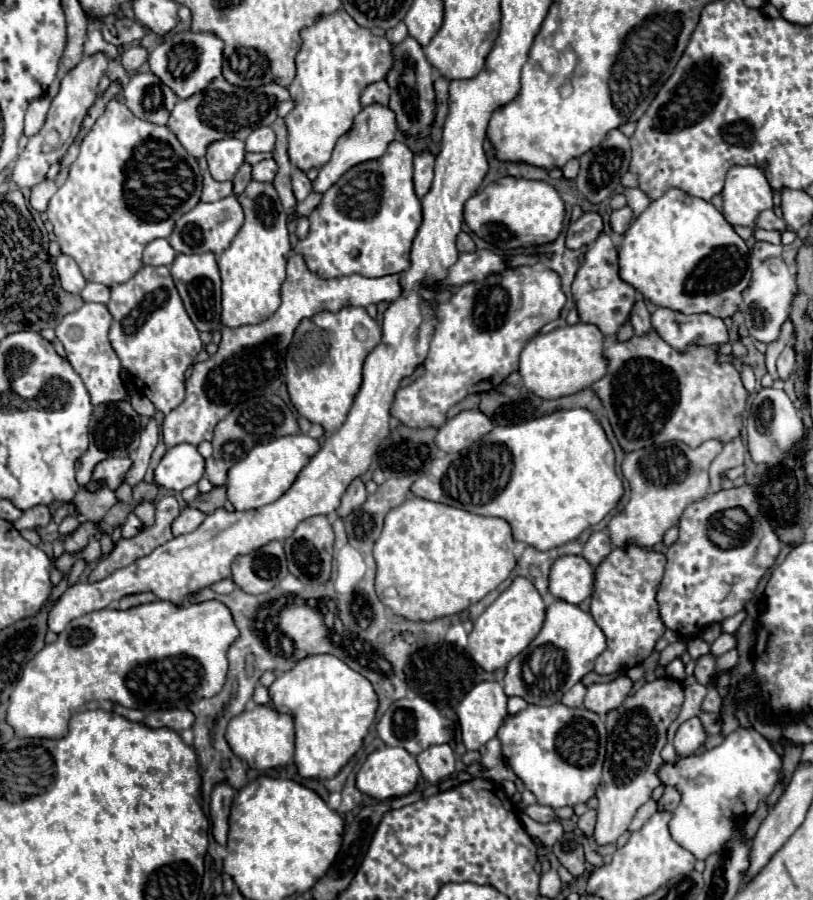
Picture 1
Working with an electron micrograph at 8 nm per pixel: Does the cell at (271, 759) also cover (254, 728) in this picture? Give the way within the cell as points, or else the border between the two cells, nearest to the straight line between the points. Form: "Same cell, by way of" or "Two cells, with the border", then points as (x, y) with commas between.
Same cell, by way of (278, 755), (258, 742)

